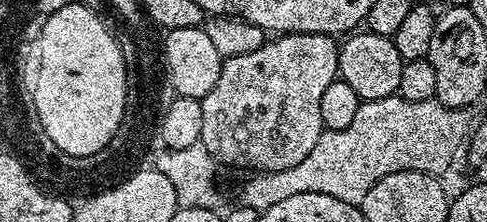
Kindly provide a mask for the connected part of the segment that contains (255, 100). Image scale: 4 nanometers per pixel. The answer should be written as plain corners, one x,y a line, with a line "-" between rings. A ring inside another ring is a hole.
285,32
272,35
251,53
224,59
213,90
203,96
201,142
220,165
255,168
256,173
289,170
317,146
324,126
321,122
321,94
339,76
340,45
336,37
312,32

